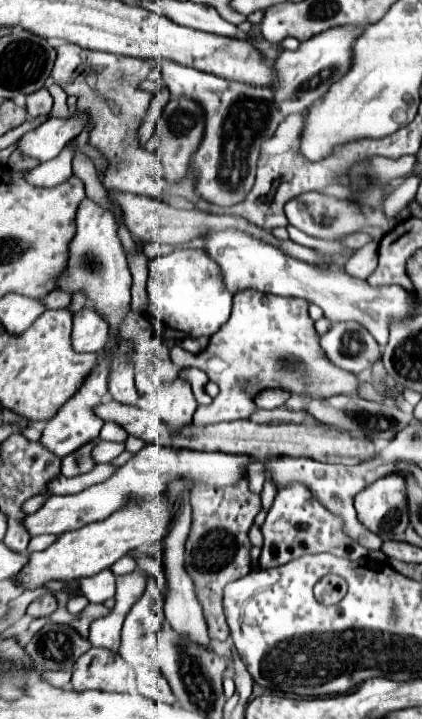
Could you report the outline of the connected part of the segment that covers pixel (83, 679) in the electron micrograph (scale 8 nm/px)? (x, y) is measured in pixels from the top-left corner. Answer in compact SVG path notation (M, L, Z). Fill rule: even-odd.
M91 647L73 665L71 687L75 691L127 691L127 663L107 649Z

